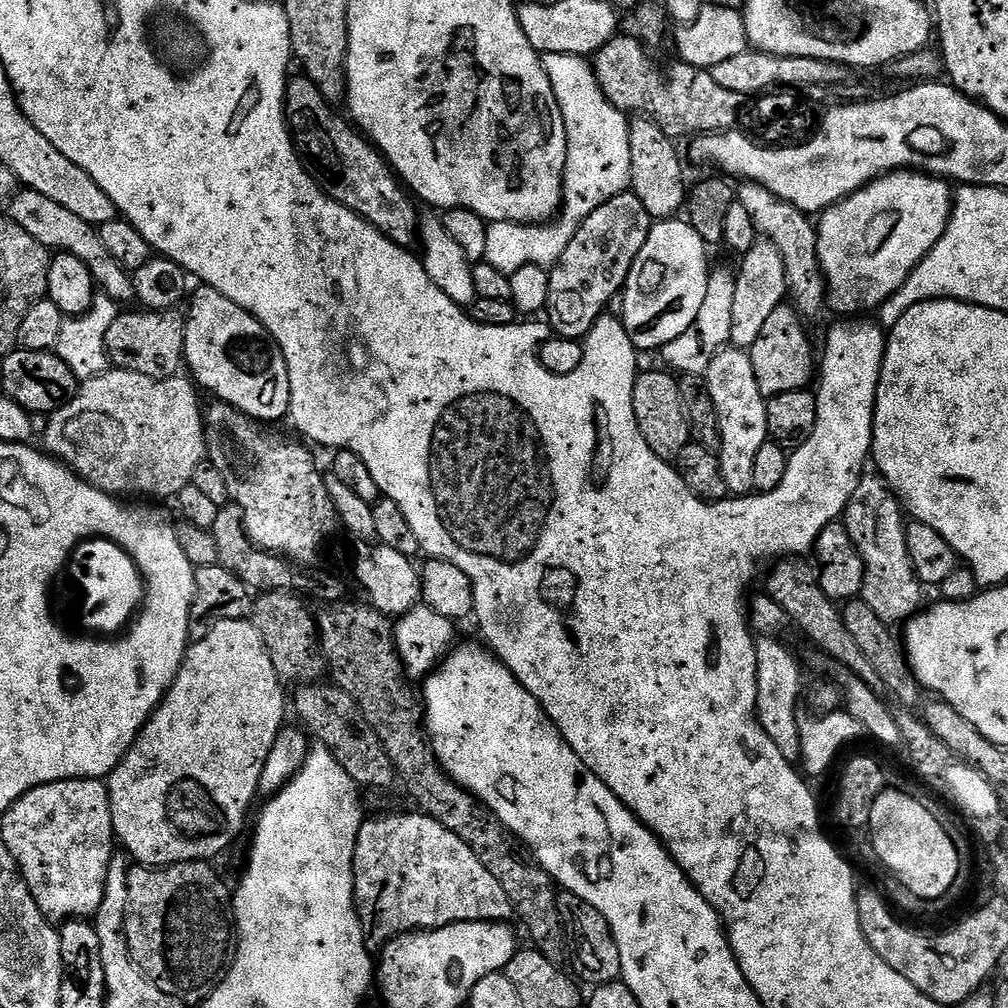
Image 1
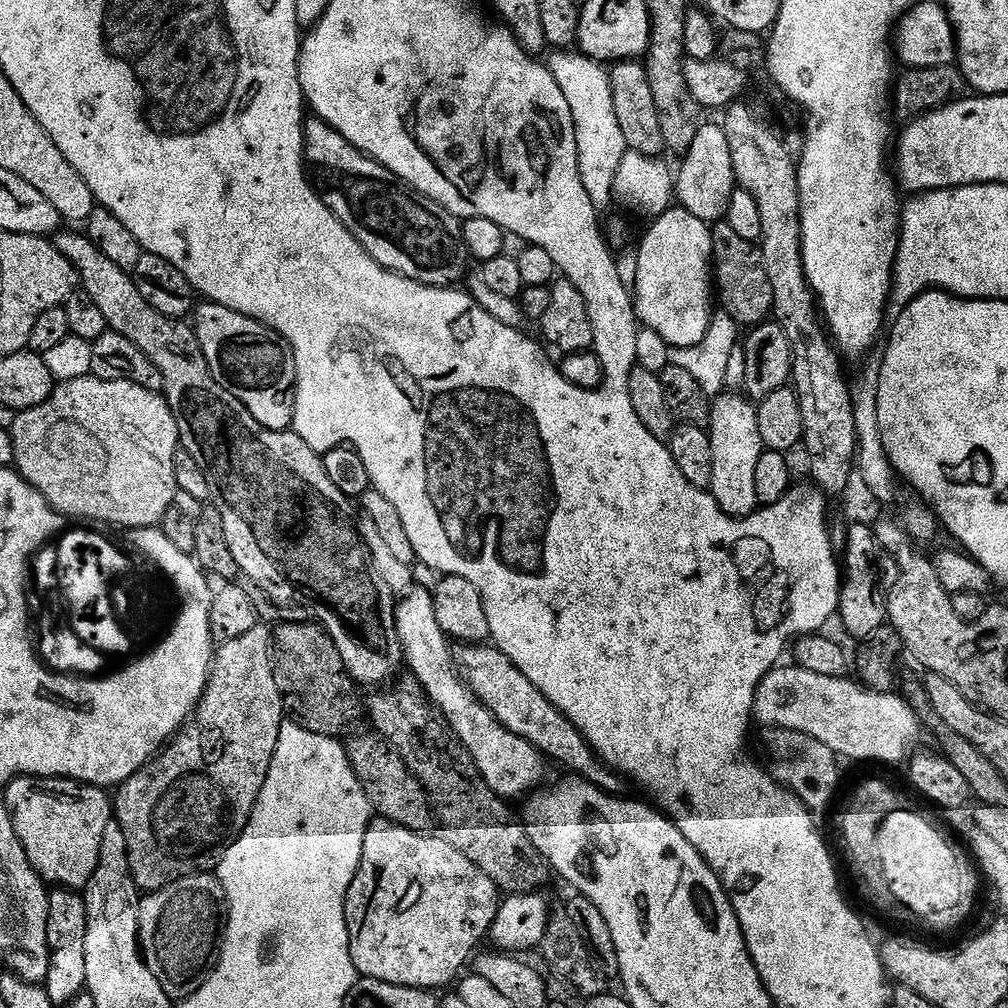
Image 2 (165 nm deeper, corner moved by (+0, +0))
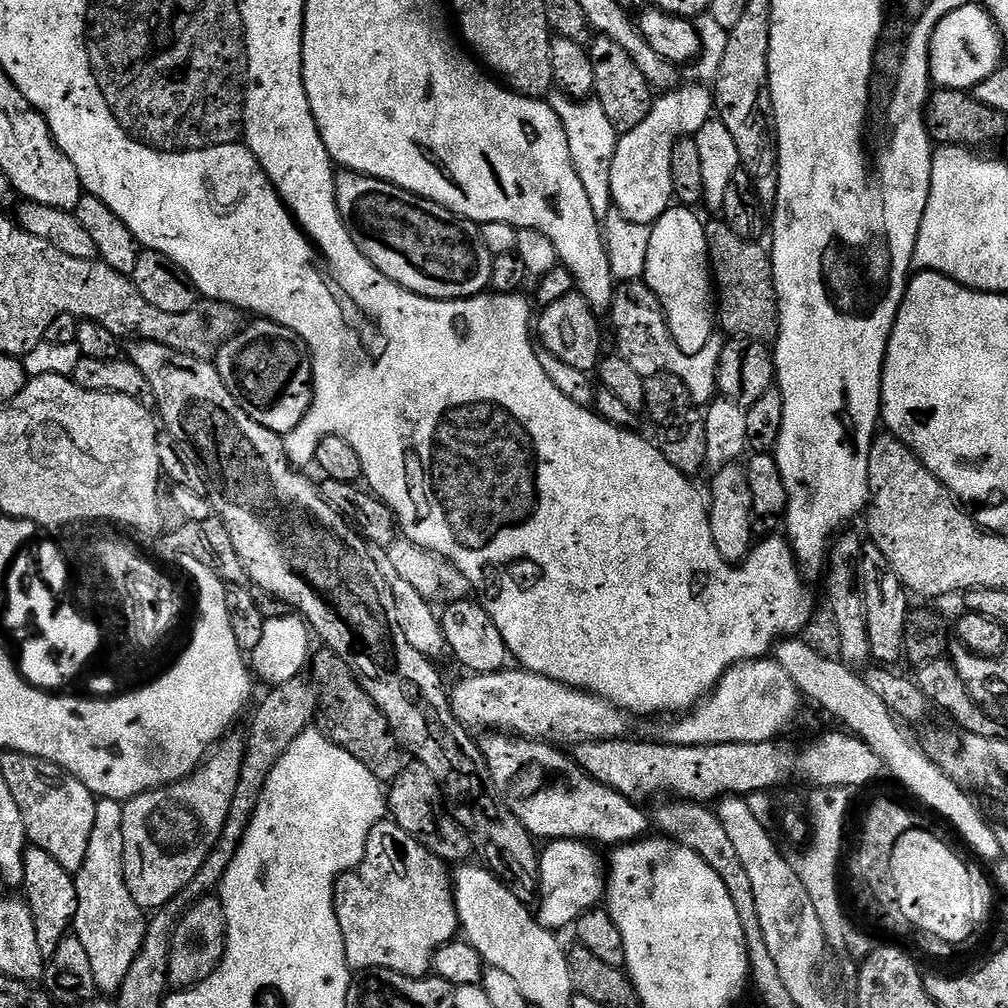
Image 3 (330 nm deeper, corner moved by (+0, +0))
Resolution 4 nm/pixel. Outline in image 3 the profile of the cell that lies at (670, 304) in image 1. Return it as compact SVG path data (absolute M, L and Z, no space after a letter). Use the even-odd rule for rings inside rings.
M673 206L662 218L651 225L649 249L646 250L646 264L642 280L654 292L661 303L668 323L669 334L675 347L683 350L688 356L698 354L714 334L714 281L708 262L708 243L706 242L705 221L695 216L688 206Z

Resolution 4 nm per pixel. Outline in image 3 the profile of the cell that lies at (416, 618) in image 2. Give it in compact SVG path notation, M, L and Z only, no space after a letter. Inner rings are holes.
M496 730L481 736L484 737L479 737L478 743L486 758L486 766L490 770L490 778L494 782L496 793L500 795L502 802L506 802L514 818L518 818L518 822L522 822L522 826L526 826L526 830L534 838L541 841L544 839L544 842L582 840L595 842L597 845L619 846L630 844L633 840L645 839L649 835L649 813L647 816L637 801L628 800L622 794L618 794L618 790L610 790L610 786L602 786L602 782L590 778L590 774L582 771L569 753L567 756L566 753L559 752L564 751L559 747L515 734L501 734Z

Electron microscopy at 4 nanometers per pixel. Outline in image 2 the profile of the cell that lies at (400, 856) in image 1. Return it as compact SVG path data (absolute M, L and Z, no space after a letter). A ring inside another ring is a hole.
M379 818L373 819L368 825L366 838L362 842L360 869L356 871L356 877L346 898L348 933L350 934L350 958L354 962L357 973L365 980L390 982L394 986L422 988L425 990L444 988L452 979L454 979L453 981L457 979L456 971L468 959L468 963L473 959L474 953L481 947L479 944L486 940L486 937L491 933L492 923L502 903L500 889L496 887L493 880L486 878L486 874L482 874L482 870L478 870L478 866L474 866L474 862L470 862L470 858L466 858L466 854L462 854L462 850L454 850L454 846L450 846L448 840L441 838L439 835L436 835L437 837L432 835L423 832L411 832L394 822Z

